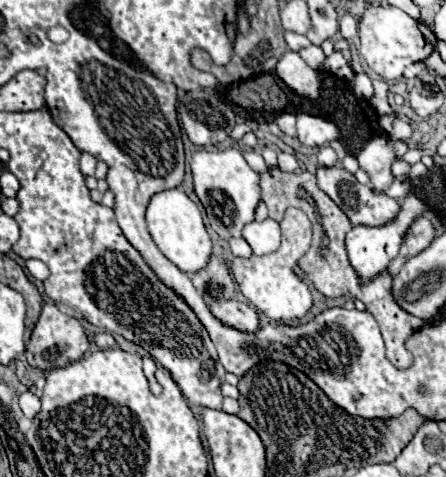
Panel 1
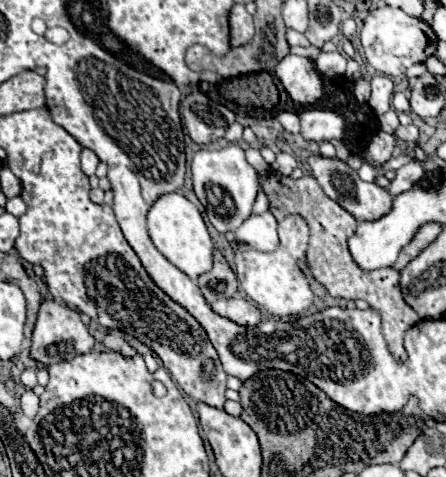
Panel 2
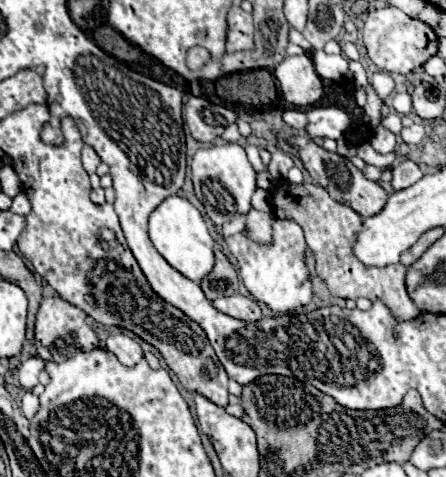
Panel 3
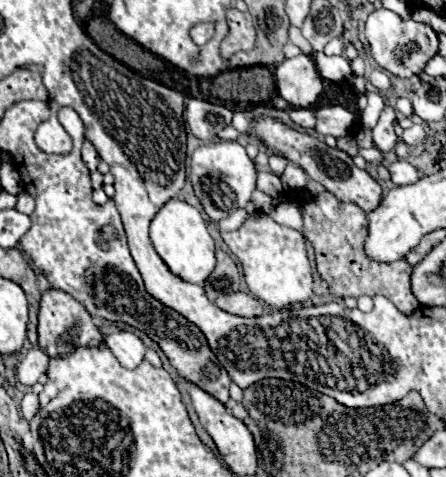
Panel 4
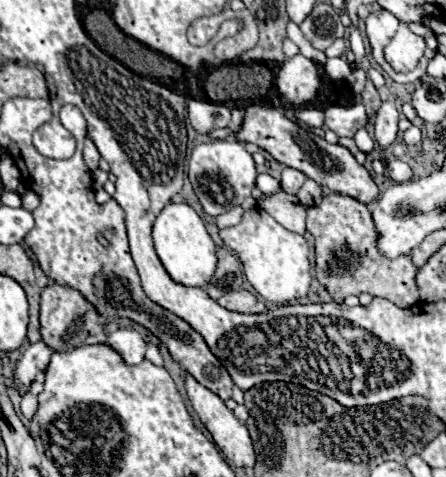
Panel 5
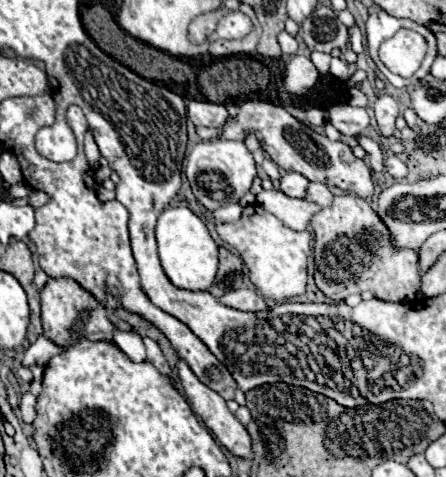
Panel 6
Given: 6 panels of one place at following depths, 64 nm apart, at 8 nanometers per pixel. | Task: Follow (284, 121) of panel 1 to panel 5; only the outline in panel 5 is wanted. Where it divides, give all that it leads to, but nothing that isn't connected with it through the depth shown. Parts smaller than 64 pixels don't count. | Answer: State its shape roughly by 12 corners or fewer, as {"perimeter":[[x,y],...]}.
{"perimeter":[[296,108],[294,116],[310,128],[324,122],[324,112],[316,108]]}

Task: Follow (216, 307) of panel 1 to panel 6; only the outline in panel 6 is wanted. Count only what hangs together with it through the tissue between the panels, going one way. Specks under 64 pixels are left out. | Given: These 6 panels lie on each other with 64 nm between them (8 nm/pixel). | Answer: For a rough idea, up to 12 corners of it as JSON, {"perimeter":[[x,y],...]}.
{"perimeter":[[250,288],[226,292],[222,304],[244,310],[266,310],[266,302]]}

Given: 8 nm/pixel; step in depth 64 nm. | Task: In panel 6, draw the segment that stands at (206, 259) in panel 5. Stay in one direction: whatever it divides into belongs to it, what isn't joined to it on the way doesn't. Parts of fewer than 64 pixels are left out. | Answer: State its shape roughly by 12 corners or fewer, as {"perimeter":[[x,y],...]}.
{"perimeter":[[186,206],[156,224],[162,268],[174,286],[208,290],[218,246]]}

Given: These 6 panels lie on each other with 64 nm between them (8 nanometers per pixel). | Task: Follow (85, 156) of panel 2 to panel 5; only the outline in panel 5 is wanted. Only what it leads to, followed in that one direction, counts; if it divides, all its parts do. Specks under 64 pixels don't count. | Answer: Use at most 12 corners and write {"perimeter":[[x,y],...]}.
{"perimeter":[[90,138],[84,144],[84,162],[90,170],[98,168],[100,154]]}

